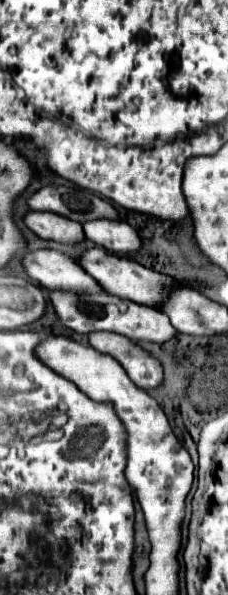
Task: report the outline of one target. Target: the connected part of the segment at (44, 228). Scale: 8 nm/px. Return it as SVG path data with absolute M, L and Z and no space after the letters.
M27 213L25 223L41 239L51 239L63 245L79 245L85 241L83 225L71 219L65 219L57 213Z

